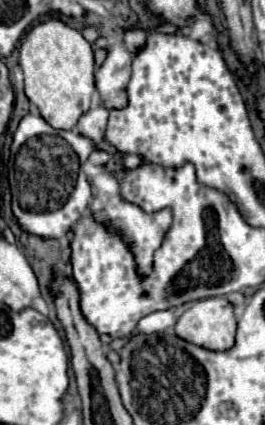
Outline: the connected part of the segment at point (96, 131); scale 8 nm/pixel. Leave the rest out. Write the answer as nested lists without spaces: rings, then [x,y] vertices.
[[[99,102],[97,106],[91,106],[77,122],[77,130],[93,140],[97,140],[97,148],[109,148],[109,144],[105,144],[101,140],[103,132],[105,132],[105,124],[107,124],[107,116],[109,116],[109,110],[105,108],[103,102]]]

